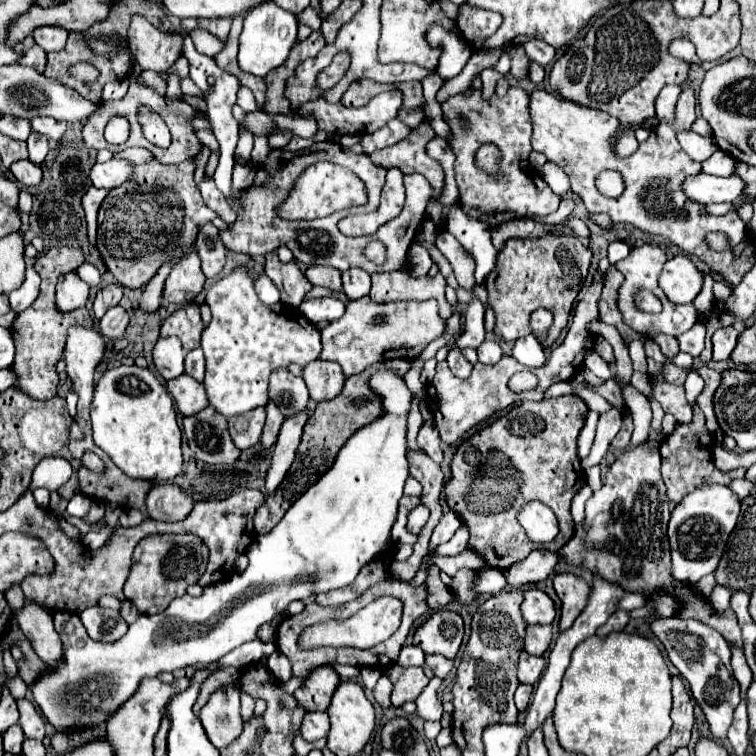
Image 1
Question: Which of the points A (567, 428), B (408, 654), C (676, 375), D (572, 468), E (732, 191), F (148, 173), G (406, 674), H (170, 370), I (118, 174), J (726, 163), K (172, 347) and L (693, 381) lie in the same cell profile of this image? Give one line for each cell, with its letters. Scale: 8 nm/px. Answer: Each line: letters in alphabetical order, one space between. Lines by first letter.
A D
B
C
E
F
G
H K
I
J
L

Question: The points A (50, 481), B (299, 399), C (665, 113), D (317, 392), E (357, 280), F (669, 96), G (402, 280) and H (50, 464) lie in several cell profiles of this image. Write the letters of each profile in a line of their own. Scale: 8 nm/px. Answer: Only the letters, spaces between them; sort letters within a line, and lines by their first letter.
A H
B
C F
D
E
G

